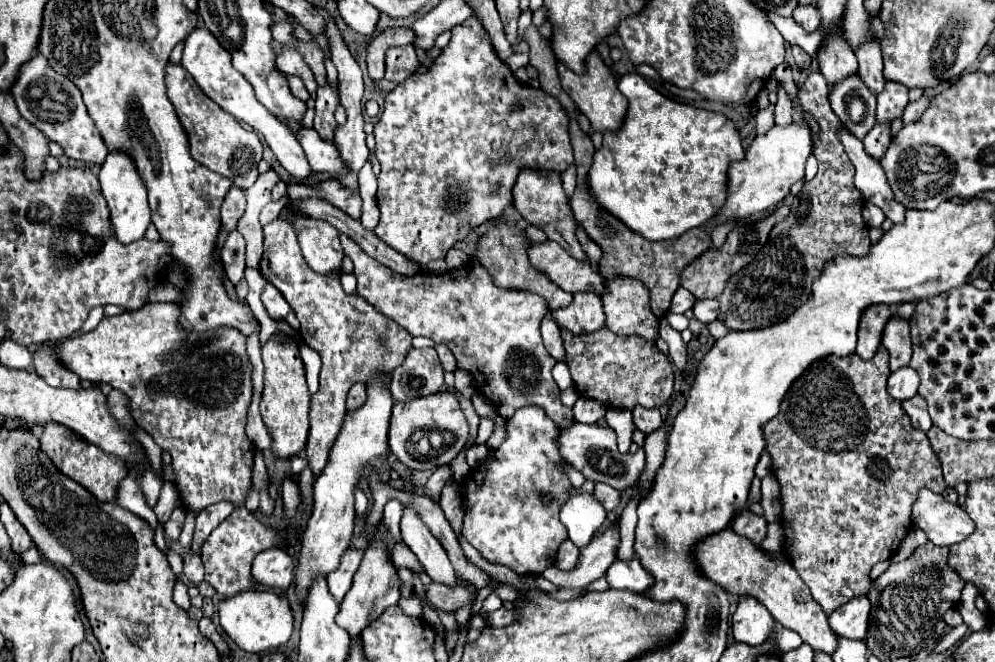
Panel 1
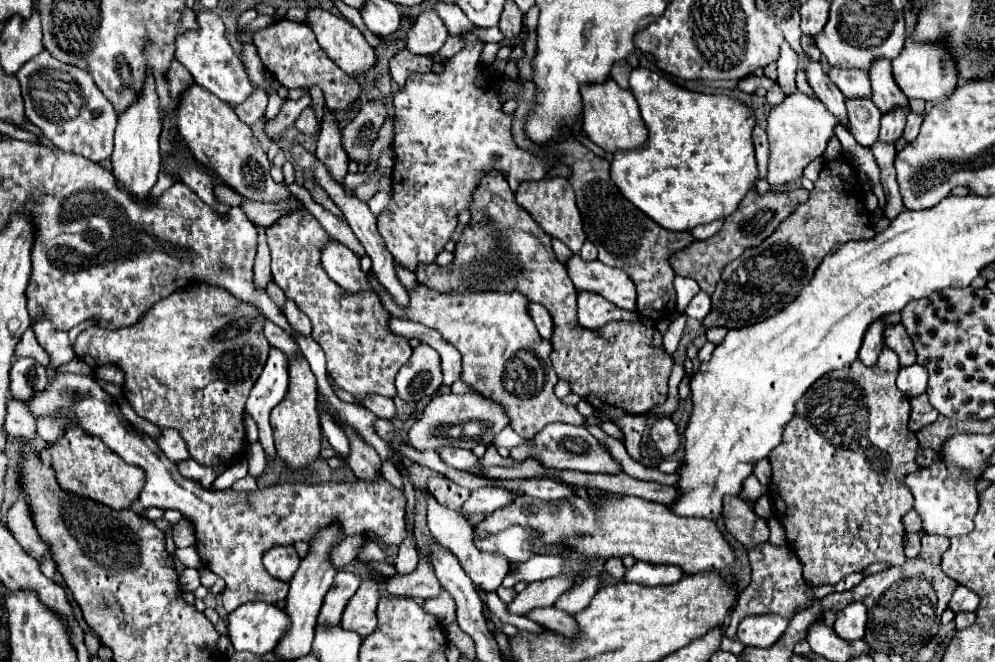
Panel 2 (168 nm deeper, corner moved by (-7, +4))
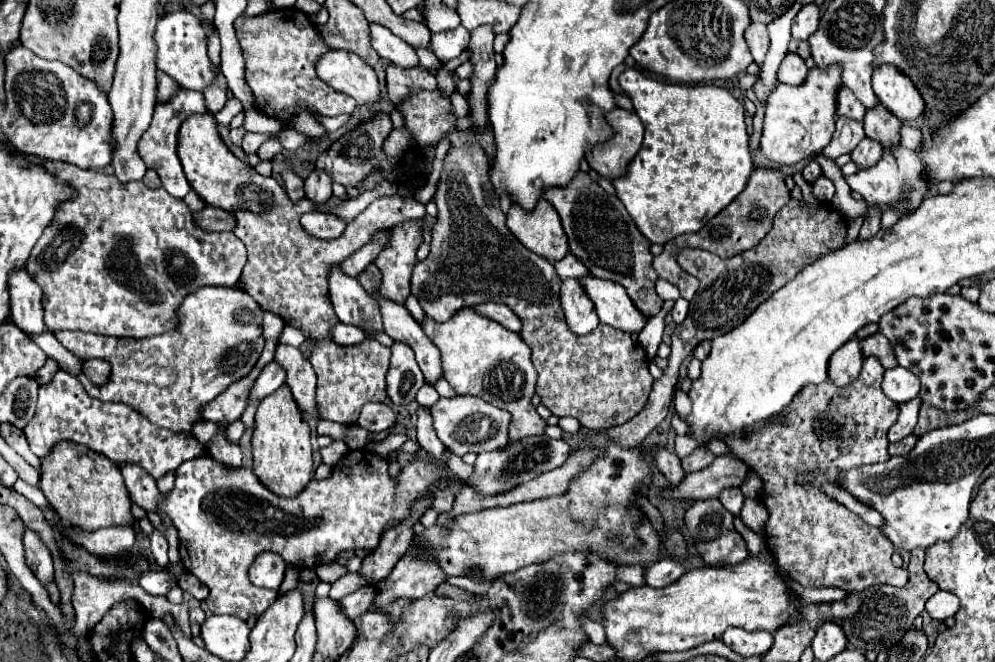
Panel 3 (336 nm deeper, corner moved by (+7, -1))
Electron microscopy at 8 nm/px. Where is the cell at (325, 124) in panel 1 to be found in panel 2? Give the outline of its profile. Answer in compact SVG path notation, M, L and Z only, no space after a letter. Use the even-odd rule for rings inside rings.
M326 108L324 122L322 122L322 132L318 136L318 148L316 148L316 158L332 170L332 176L344 184L344 176L348 174L348 156L344 154L342 148L342 138L338 130L338 122L334 120L334 112Z

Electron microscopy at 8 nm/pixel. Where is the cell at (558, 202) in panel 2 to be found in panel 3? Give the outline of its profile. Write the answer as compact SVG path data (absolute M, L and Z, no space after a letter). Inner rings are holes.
M542 197L530 211L512 203L506 223L524 247L540 257L546 257L550 263L556 263L568 253L568 237L562 229L560 215Z

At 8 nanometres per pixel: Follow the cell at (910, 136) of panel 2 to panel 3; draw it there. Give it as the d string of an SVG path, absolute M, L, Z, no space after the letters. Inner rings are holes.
M888 147L884 149L882 161L878 161L874 167L864 169L860 173L854 173L850 177L844 177L852 191L858 191L868 205L878 205L882 211L886 207L898 207L902 213L914 211L930 193L930 187L924 183L922 177L922 161L914 155L914 151L904 147Z

